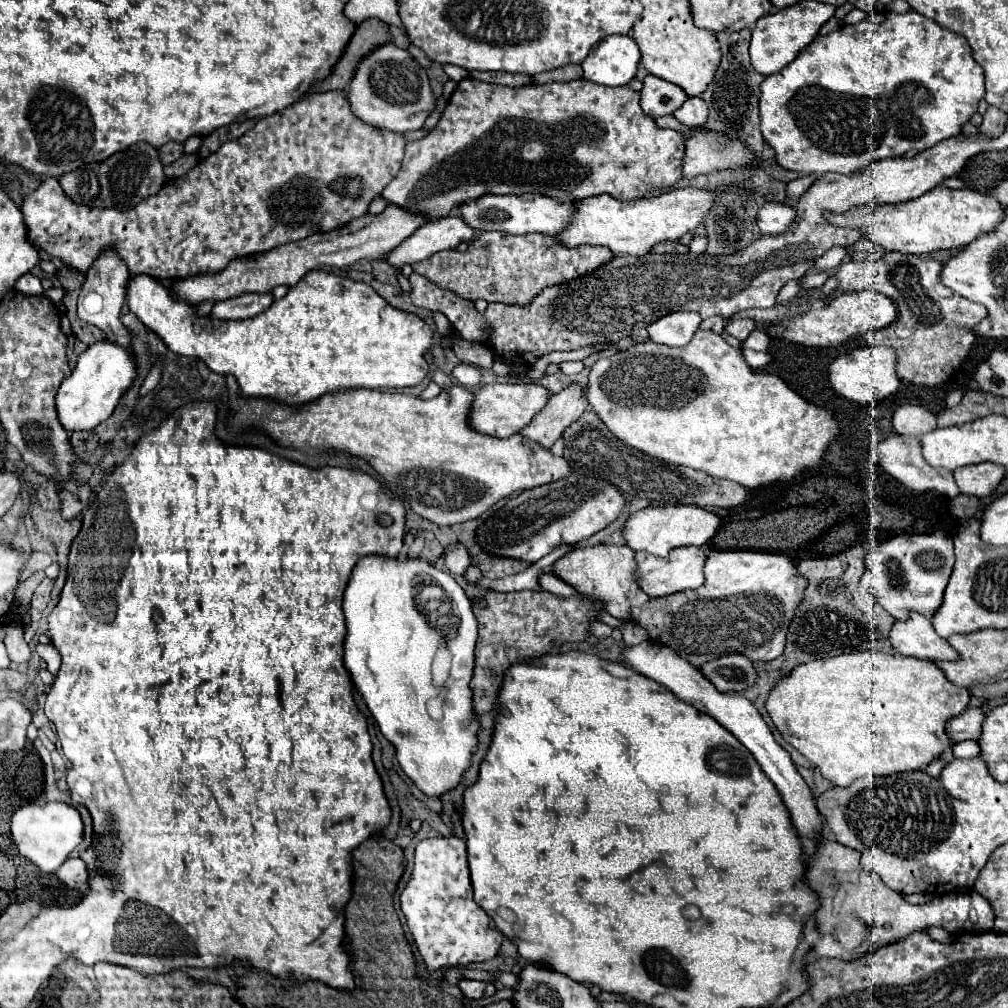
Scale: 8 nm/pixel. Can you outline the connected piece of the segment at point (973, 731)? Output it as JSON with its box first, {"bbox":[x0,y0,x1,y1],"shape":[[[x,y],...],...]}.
{"bbox":[946,708,984,744],"shape":[[[968,708],[960,716],[952,718],[946,724],[946,734],[952,744],[964,740],[976,740],[980,736],[980,720],[984,720],[984,712],[980,708]]]}

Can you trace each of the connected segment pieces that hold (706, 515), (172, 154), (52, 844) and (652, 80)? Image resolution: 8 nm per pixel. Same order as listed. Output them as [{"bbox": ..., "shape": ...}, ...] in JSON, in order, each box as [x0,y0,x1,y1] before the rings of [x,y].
[{"bbox":[622,506,720,556],"shape":[[[698,506],[642,508],[626,520],[622,528],[622,536],[626,540],[626,546],[630,546],[632,550],[644,550],[654,556],[664,556],[678,546],[708,546],[718,526],[720,526],[720,518]]]},{"bbox":[158,142,182,164],"shape":[[[168,142],[164,144],[162,148],[158,148],[158,156],[160,156],[160,162],[162,164],[172,164],[174,160],[178,160],[182,156],[182,144],[174,144],[174,142]]]},{"bbox":[10,802,82,874],"shape":[[[26,802],[14,810],[10,834],[12,842],[18,848],[18,854],[34,862],[44,874],[50,874],[58,870],[70,852],[82,842],[82,820],[78,810],[64,802],[46,802],[42,806]]]},{"bbox":[642,76,688,118],"shape":[[[646,76],[644,78],[644,88],[642,88],[642,110],[652,116],[660,118],[666,114],[674,114],[674,110],[684,104],[688,96],[680,86],[672,86],[672,82],[666,82],[658,76]]]}]

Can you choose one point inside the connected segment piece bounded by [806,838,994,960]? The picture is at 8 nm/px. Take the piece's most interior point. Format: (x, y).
(858, 914)

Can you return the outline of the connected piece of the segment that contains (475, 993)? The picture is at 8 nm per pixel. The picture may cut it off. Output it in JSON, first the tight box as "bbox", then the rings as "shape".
{"bbox":[458,978,496,1000],"shape":[[[460,978],[458,982],[462,994],[470,1000],[478,1000],[478,998],[486,998],[492,996],[496,992],[492,982],[478,982],[478,980],[468,980],[468,978]]]}

